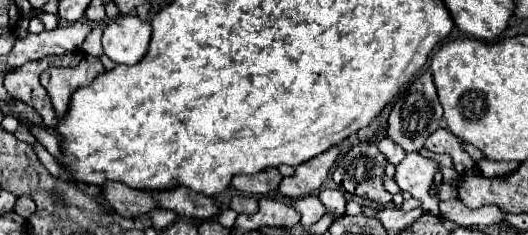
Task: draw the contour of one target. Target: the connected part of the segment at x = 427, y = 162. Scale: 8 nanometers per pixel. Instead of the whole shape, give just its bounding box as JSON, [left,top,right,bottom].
[395,153,439,205]

